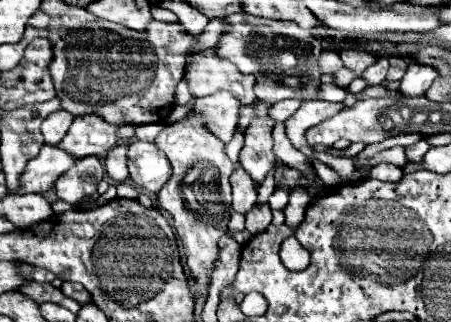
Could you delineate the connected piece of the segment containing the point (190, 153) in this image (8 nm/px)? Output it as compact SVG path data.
M200 117L164 127L154 143L166 153L172 163L172 177L160 189L156 199L160 207L166 209L174 219L174 229L184 245L186 263L196 277L196 287L208 289L214 259L218 255L218 239L228 229L228 225L224 225L224 219L230 213L232 205L228 177L234 169L234 163L226 157L224 143L200 123Z

